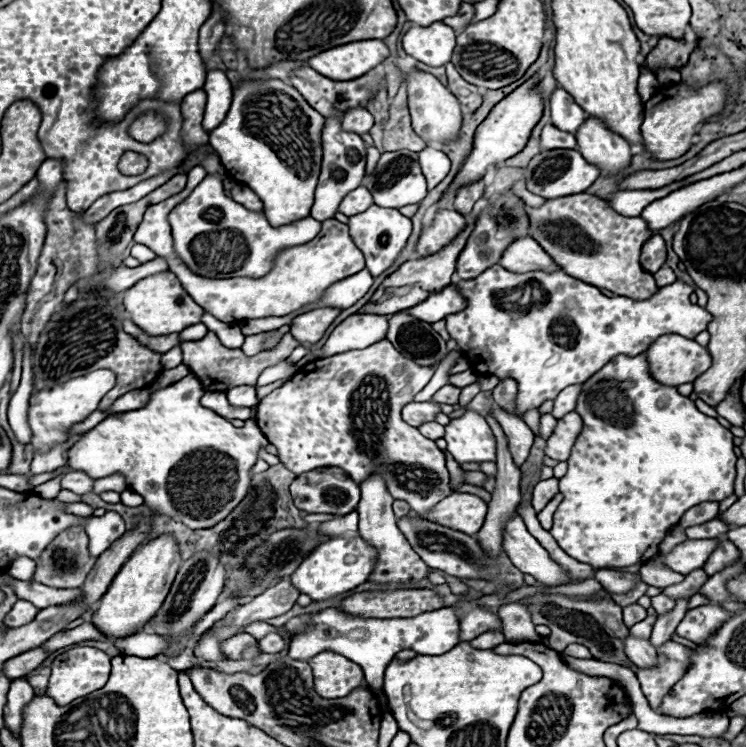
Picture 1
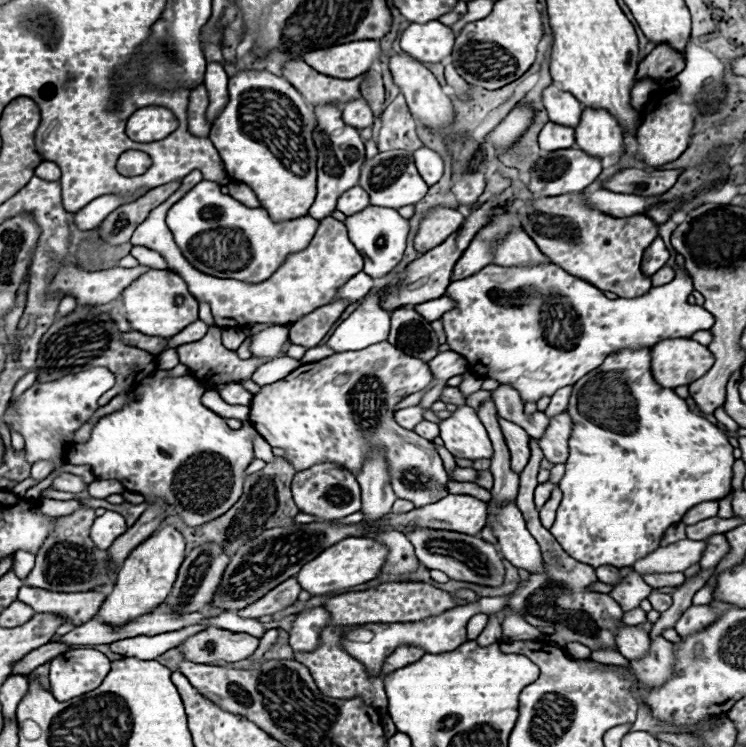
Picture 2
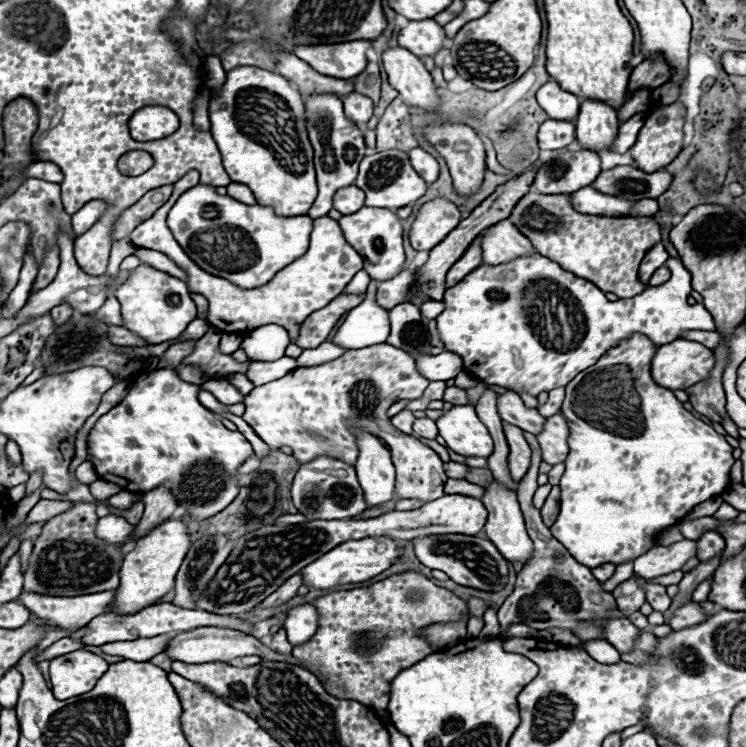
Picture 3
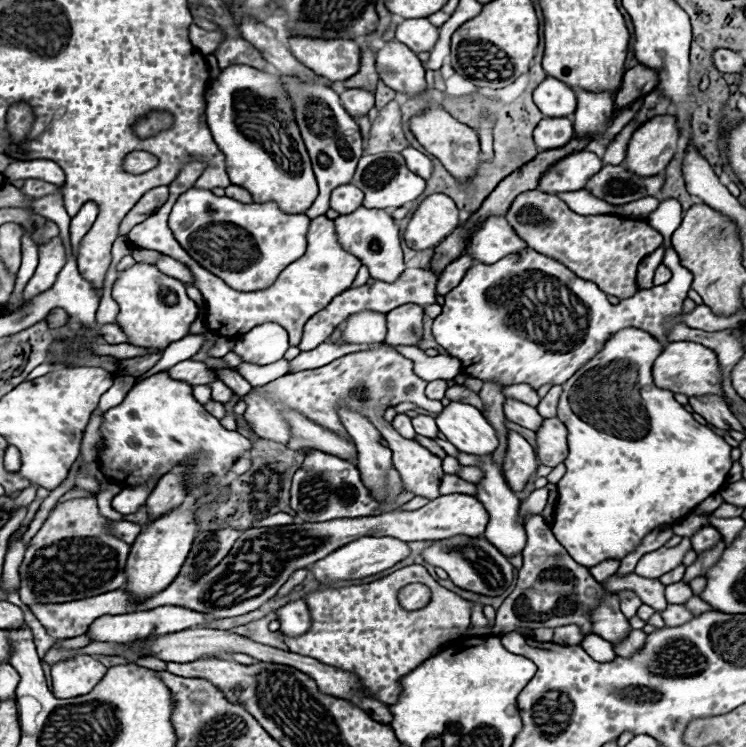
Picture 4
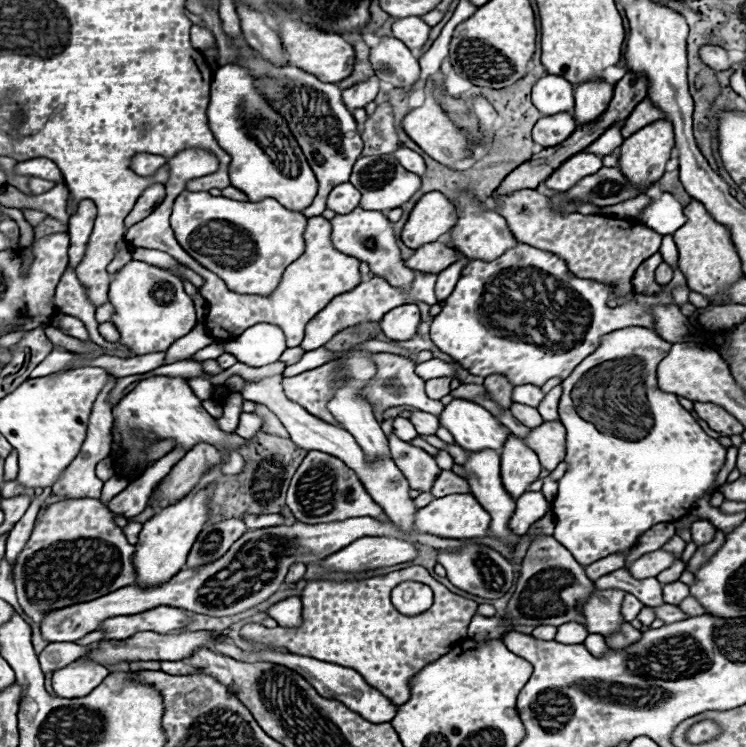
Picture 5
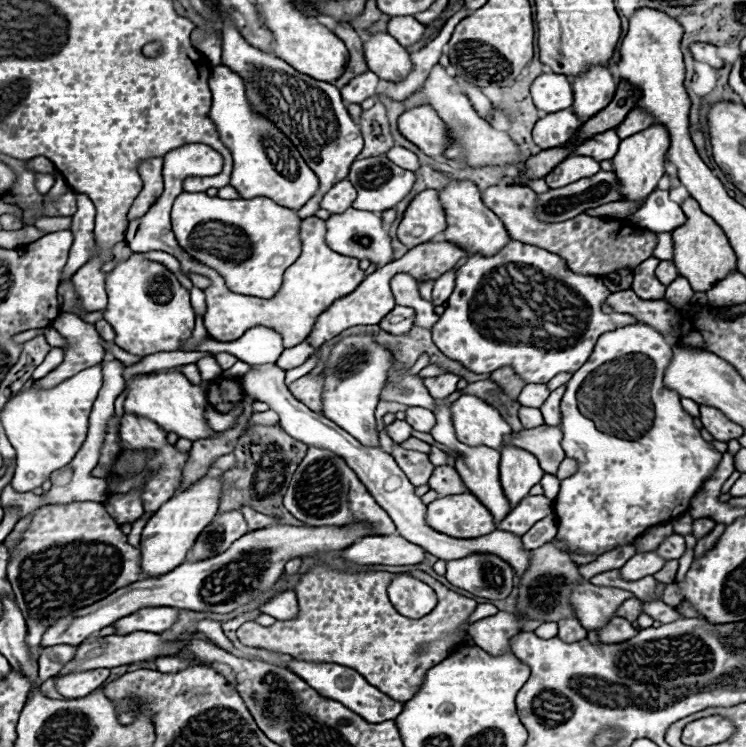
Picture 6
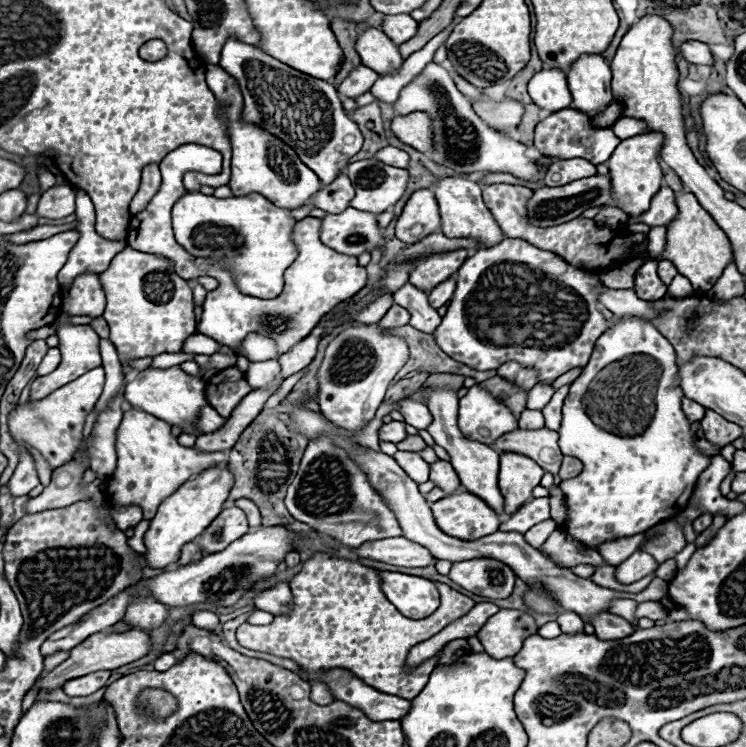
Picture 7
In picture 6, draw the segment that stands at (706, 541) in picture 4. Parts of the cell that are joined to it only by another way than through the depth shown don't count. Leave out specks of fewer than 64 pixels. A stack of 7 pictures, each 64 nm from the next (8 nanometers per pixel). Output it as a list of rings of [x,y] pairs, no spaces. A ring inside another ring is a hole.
[[[698,518],[698,520],[694,520],[694,536],[696,538],[702,538],[702,536],[706,536],[712,528],[714,528],[714,520],[712,518]]]

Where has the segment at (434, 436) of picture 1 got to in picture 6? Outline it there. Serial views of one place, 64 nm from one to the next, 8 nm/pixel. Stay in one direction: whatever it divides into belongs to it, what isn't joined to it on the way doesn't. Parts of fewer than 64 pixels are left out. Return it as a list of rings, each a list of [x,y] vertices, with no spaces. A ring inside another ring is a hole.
[[[410,406],[410,408],[406,410],[406,422],[408,422],[414,430],[430,432],[432,426],[436,424],[436,418],[434,418],[434,412],[430,412],[430,410],[426,410],[426,408]]]

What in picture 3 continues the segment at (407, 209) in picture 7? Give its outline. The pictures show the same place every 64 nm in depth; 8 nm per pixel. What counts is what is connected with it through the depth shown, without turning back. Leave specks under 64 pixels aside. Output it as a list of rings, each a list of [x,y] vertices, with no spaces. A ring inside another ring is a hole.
[[[434,198],[426,202],[410,228],[410,244],[414,250],[432,250],[448,232],[460,222],[460,210],[446,198]]]

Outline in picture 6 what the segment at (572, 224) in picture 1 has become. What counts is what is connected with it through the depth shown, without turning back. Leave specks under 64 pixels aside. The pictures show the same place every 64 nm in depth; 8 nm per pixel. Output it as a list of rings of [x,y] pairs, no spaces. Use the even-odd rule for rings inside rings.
[[[496,184],[486,188],[486,192],[482,192],[482,200],[488,208],[492,208],[492,212],[496,212],[496,216],[500,216],[510,238],[562,256],[568,262],[568,268],[578,274],[590,274],[590,276],[602,278],[614,270],[622,270],[622,268],[632,270],[640,262],[650,258],[656,246],[654,232],[640,230],[636,226],[632,228],[628,222],[622,222],[622,220],[604,220],[604,218],[592,218],[592,216],[580,214],[560,224],[540,222],[534,216],[536,192],[526,186]]]

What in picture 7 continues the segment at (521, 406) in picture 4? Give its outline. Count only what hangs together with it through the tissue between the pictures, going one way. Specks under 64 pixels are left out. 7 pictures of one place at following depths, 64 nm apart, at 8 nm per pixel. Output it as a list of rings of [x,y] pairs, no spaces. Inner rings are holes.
[[[524,410],[520,414],[520,428],[522,430],[540,430],[544,428],[544,416],[540,410]]]

